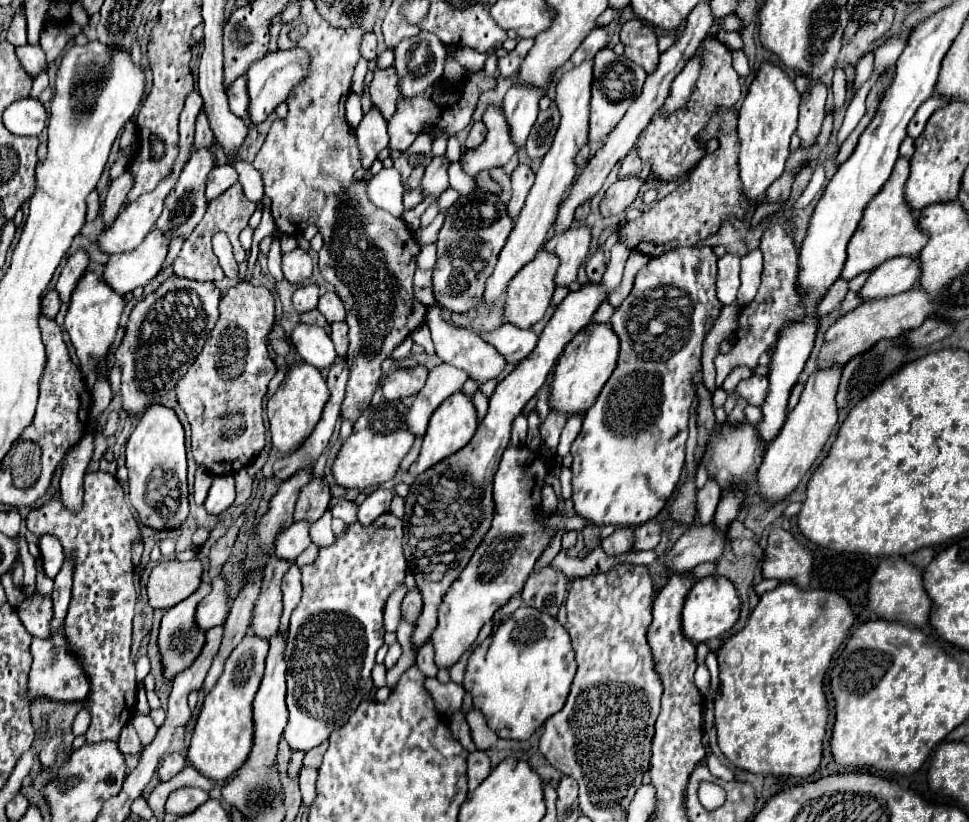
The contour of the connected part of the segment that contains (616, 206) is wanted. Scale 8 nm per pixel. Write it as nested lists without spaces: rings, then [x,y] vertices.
[[[622,177],[614,185],[610,185],[608,191],[604,193],[604,199],[600,201],[602,217],[624,213],[638,197],[638,191],[642,185],[644,181],[640,181],[640,177]]]

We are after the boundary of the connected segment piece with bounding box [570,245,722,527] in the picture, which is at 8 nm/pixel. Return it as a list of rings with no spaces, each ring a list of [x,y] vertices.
[[[688,247],[688,249],[672,249],[660,257],[652,257],[650,263],[636,275],[634,281],[634,289],[632,293],[624,299],[624,303],[616,309],[616,313],[610,319],[610,325],[614,329],[614,333],[620,337],[620,357],[618,357],[618,365],[612,373],[612,377],[608,379],[608,383],[602,387],[598,399],[592,403],[592,407],[584,413],[584,423],[582,423],[582,431],[576,437],[576,441],[572,443],[572,501],[574,501],[574,509],[578,511],[580,517],[588,519],[590,523],[596,525],[640,525],[646,523],[650,519],[654,519],[666,505],[668,497],[672,495],[680,475],[682,475],[682,467],[684,467],[684,447],[686,447],[686,439],[688,439],[688,417],[690,417],[690,407],[694,403],[694,385],[692,379],[694,375],[700,371],[700,355],[702,355],[702,341],[706,337],[706,333],[712,329],[714,321],[718,319],[720,311],[722,311],[722,303],[716,297],[716,261],[718,257],[714,255],[712,247]]]

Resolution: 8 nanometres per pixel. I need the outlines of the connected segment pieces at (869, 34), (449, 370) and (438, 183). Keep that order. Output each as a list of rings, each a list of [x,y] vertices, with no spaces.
[[[888,5],[878,21],[868,21],[868,25],[862,25],[850,41],[844,41],[838,53],[836,69],[846,69],[846,65],[856,67],[858,61],[870,51],[870,43],[892,27],[892,19],[894,19],[894,5]]]
[[[438,365],[430,371],[426,385],[416,395],[416,401],[412,403],[408,411],[408,429],[414,435],[424,435],[430,415],[436,411],[436,407],[450,397],[452,393],[460,391],[462,385],[468,381],[468,373],[452,367],[452,365]]]
[[[444,155],[432,159],[422,179],[424,195],[440,195],[442,191],[448,189],[448,167],[450,167],[450,161]]]

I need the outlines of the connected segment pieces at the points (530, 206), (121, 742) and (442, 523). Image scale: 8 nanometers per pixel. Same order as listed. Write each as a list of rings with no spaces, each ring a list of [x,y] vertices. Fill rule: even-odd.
[[[584,61],[582,65],[574,67],[572,71],[564,73],[562,79],[556,85],[556,103],[562,113],[560,127],[556,131],[554,143],[550,151],[544,155],[540,169],[536,171],[536,181],[526,197],[526,203],[516,219],[514,231],[508,237],[508,243],[500,251],[498,263],[494,273],[486,281],[486,291],[484,291],[484,303],[488,307],[494,307],[496,301],[504,299],[504,293],[508,289],[508,283],[514,279],[514,275],[536,257],[536,253],[544,247],[546,237],[550,227],[554,225],[558,217],[558,207],[564,201],[566,191],[574,185],[576,181],[576,163],[574,157],[580,151],[582,145],[588,143],[588,103],[590,103],[590,83],[592,83],[592,61]]]
[[[133,717],[128,722],[128,725],[122,729],[120,739],[118,739],[118,747],[120,747],[120,751],[122,751],[124,755],[130,755],[130,753],[140,753],[140,749],[142,749],[142,743],[140,743],[140,739],[138,739],[136,731],[134,731],[132,719]]]
[[[584,285],[576,293],[568,293],[566,299],[556,307],[552,319],[544,327],[536,349],[514,367],[510,375],[506,375],[496,391],[490,397],[490,407],[480,421],[476,435],[472,441],[462,447],[458,453],[446,457],[442,463],[432,465],[422,475],[414,479],[410,485],[410,493],[406,497],[406,511],[402,517],[404,523],[404,537],[402,537],[402,551],[408,563],[408,569],[414,573],[416,587],[422,593],[424,609],[420,619],[416,621],[416,629],[412,641],[420,647],[426,639],[430,639],[432,629],[436,629],[436,617],[440,601],[444,593],[450,589],[452,581],[464,571],[472,553],[484,539],[490,529],[494,517],[494,499],[492,499],[492,483],[502,459],[504,449],[510,443],[510,429],[514,417],[524,409],[524,405],[538,393],[540,385],[544,383],[548,371],[564,351],[566,343],[590,323],[598,305],[606,299],[606,291],[600,285]],[[444,477],[452,483],[444,483]]]

